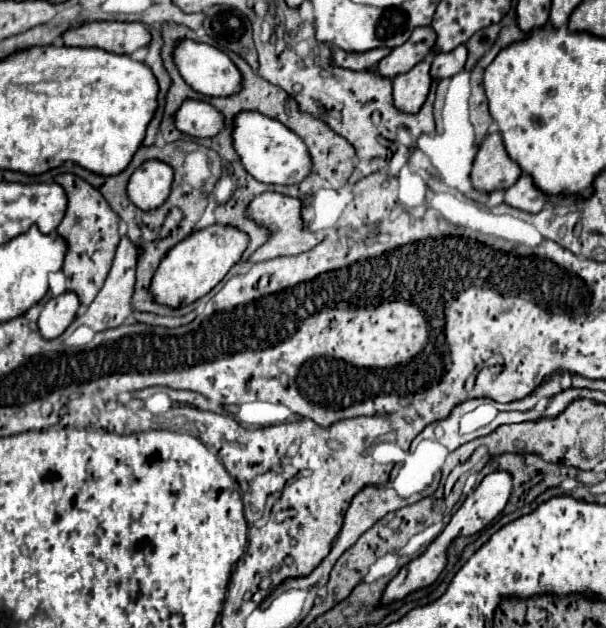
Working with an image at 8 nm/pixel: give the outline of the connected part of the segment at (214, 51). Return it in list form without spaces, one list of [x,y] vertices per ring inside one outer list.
[[[180,40],[176,44],[174,58],[176,58],[176,68],[180,70],[180,76],[184,78],[184,82],[188,82],[188,86],[192,86],[196,92],[204,96],[230,96],[240,88],[238,68],[222,50],[214,46],[194,42],[194,40]]]

